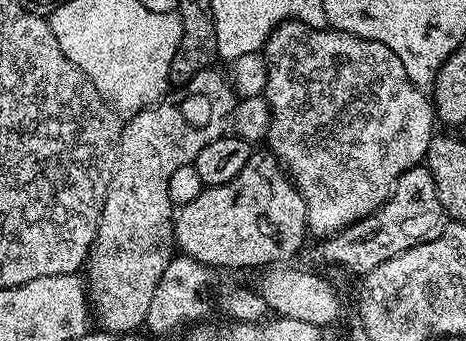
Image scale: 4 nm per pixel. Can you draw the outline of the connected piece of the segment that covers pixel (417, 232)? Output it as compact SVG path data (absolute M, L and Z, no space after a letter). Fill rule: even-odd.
M425 164L404 171L396 179L396 187L390 197L374 213L368 214L356 223L344 226L333 237L321 242L322 257L330 265L339 265L350 273L365 275L371 273L380 263L416 247L428 243L445 231L448 224L446 208L440 203L436 183Z

